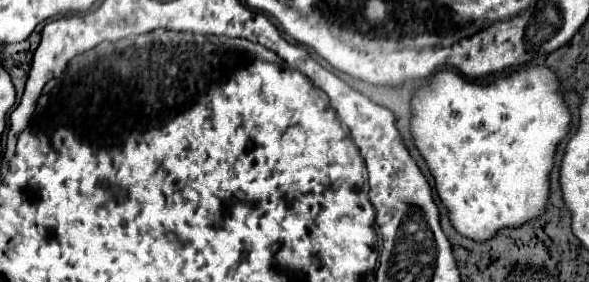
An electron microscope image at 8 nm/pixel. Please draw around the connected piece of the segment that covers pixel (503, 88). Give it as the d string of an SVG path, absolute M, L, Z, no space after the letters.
M522 66L516 72L496 78L490 84L474 84L470 80L464 80L462 76L458 76L452 70L440 70L436 76L430 78L430 82L426 86L420 86L412 98L410 98L410 106L412 106L412 118L410 118L410 134L412 134L412 142L418 150L418 154L422 156L426 168L430 170L430 174L436 180L436 192L442 200L442 204L448 210L448 218L452 228L462 234L464 238L470 238L474 242L488 242L492 240L500 230L504 228L518 228L530 220L536 220L540 216L544 216L544 212L548 210L548 196L550 196L550 172L554 166L554 154L558 144L566 138L566 134L570 132L572 126L572 112L564 100L564 92L562 92L562 82L558 78L558 74L550 68L550 66Z

